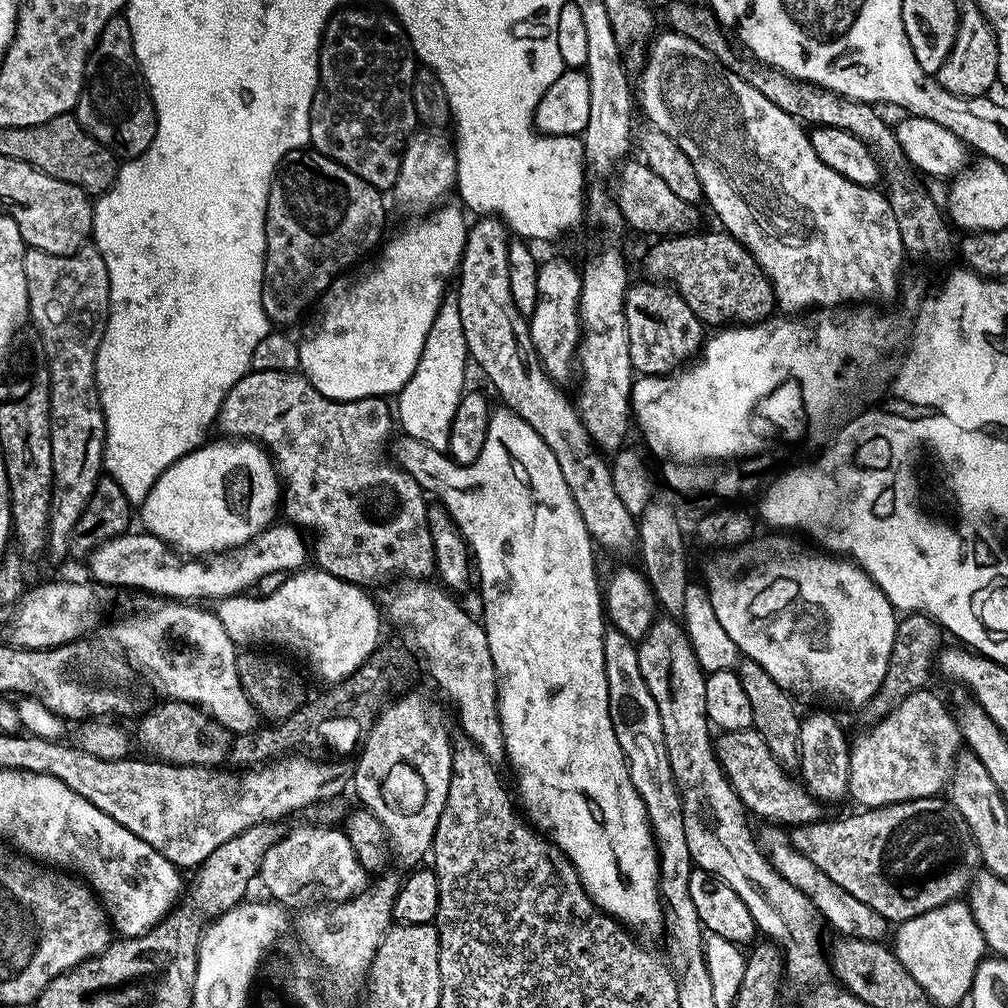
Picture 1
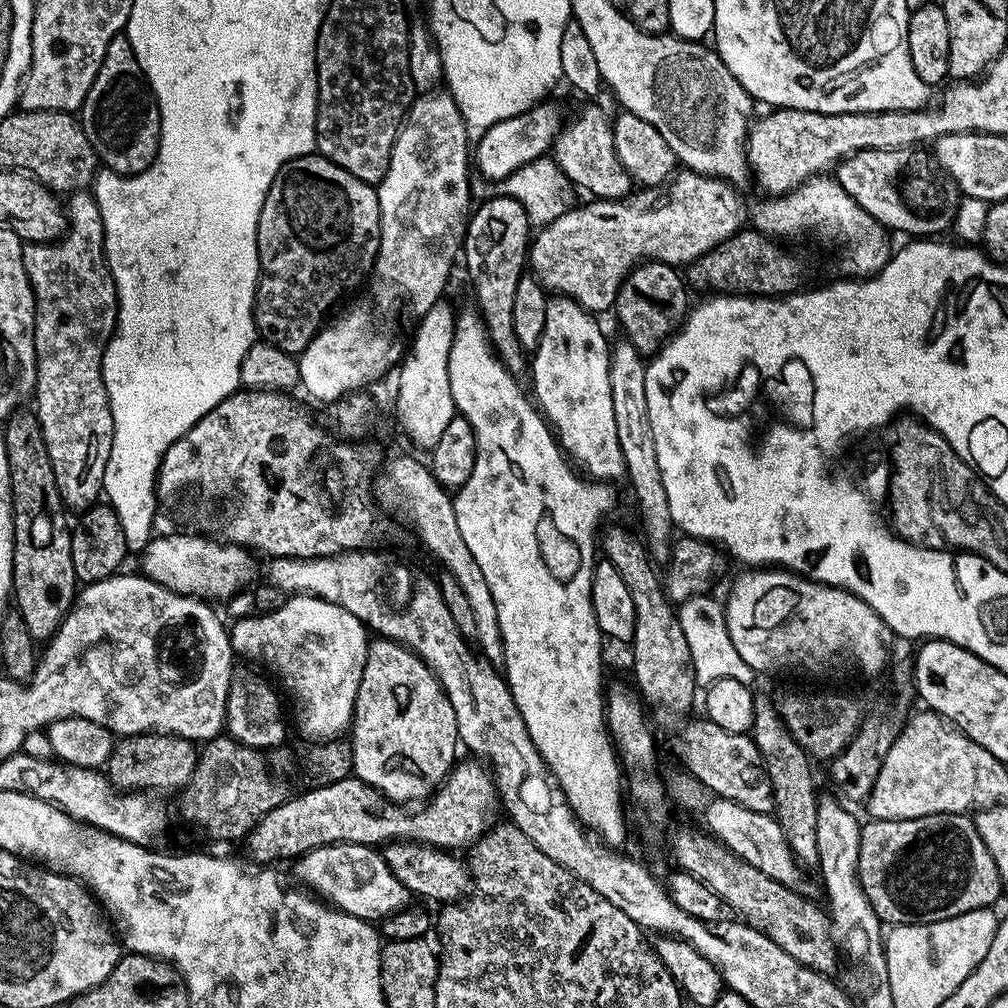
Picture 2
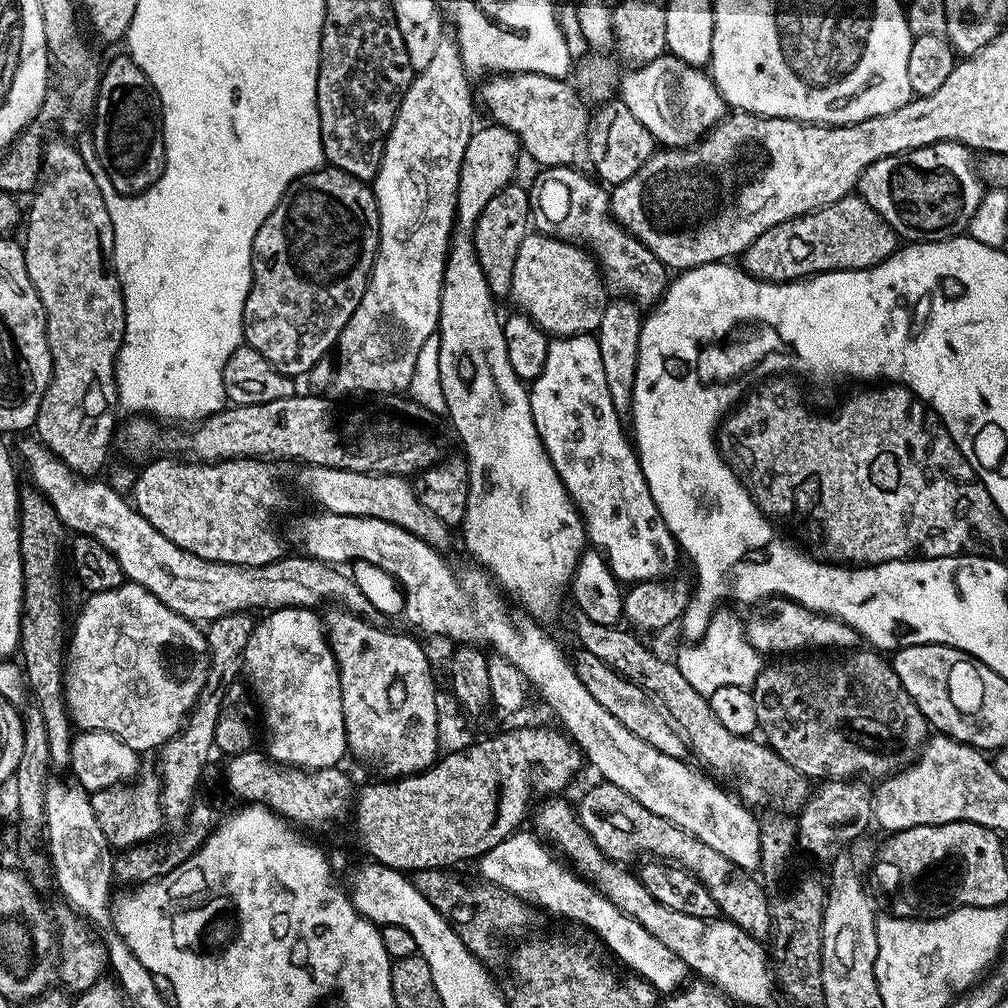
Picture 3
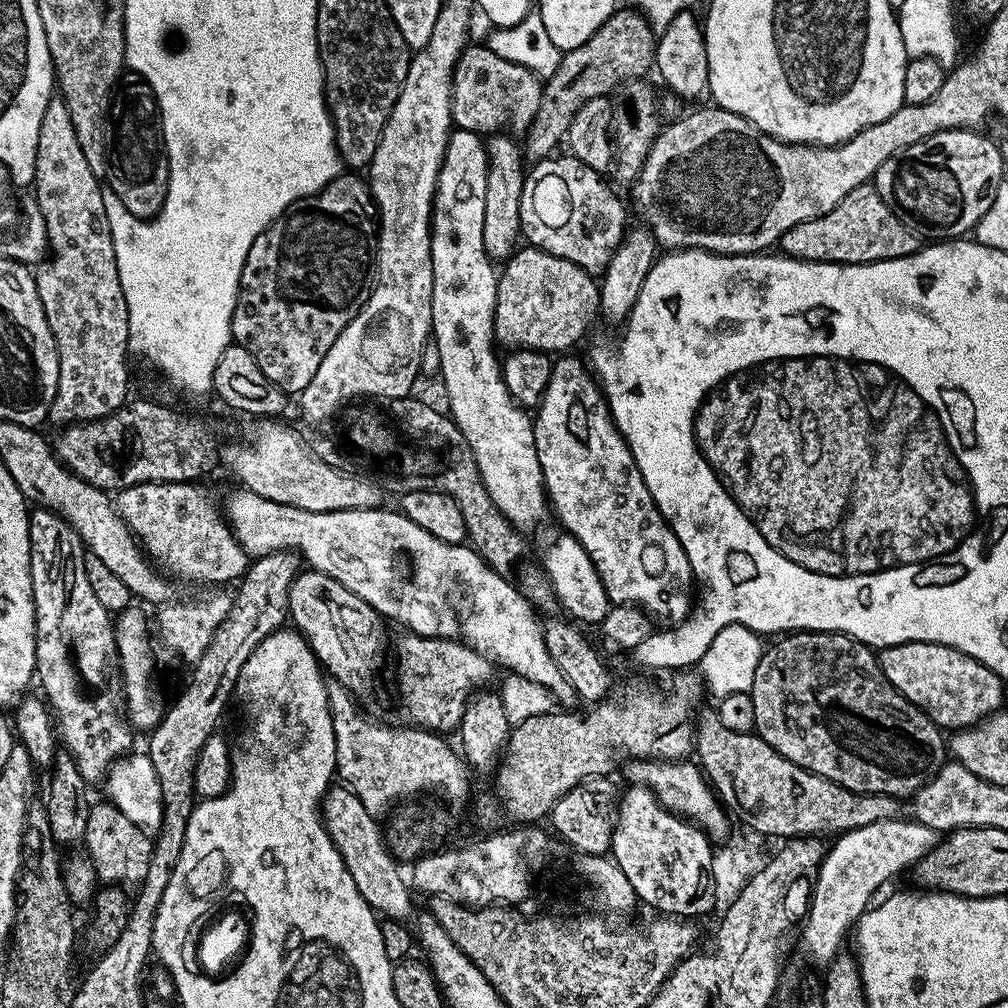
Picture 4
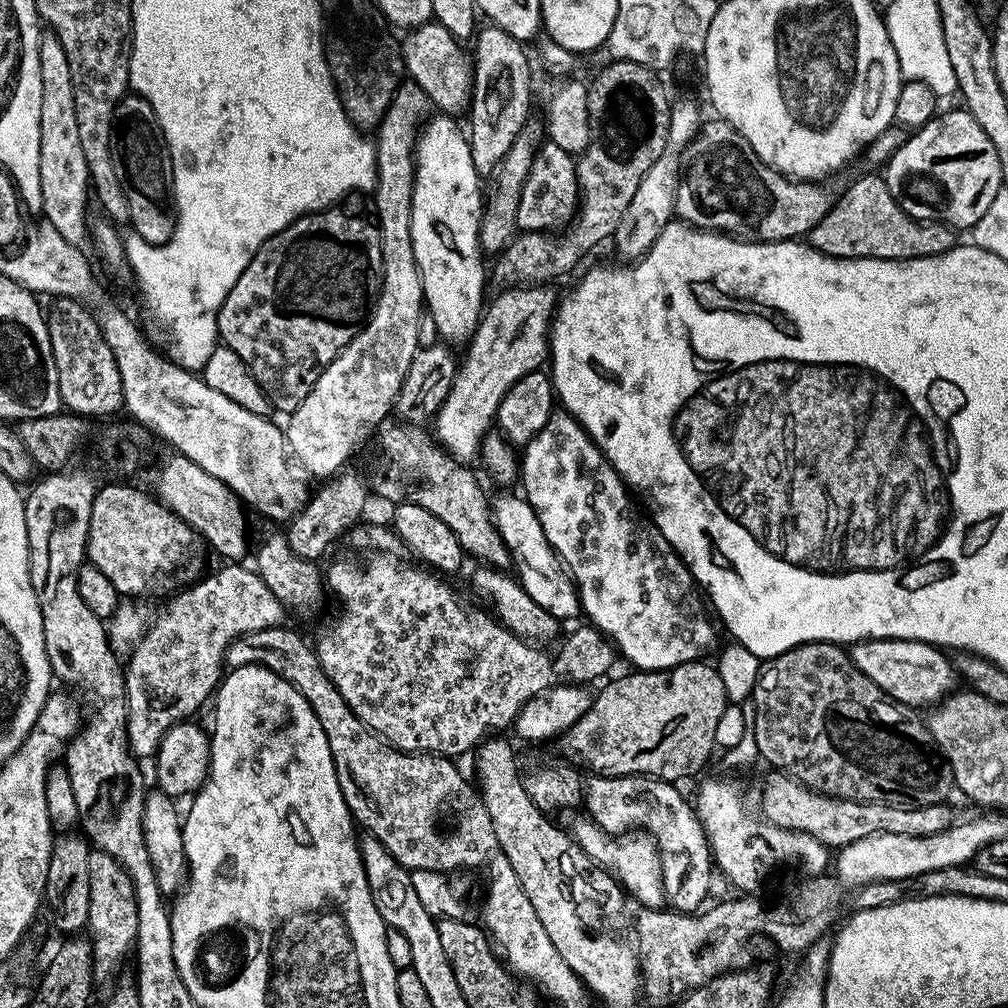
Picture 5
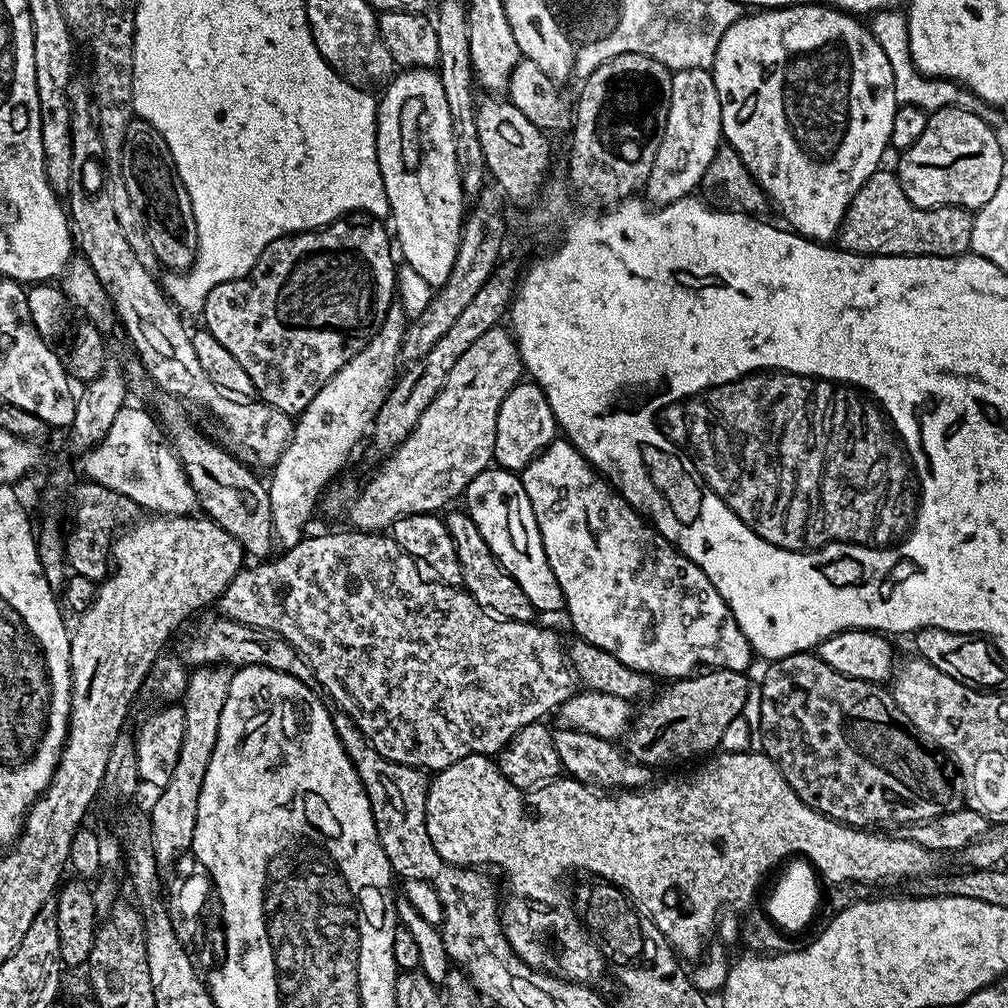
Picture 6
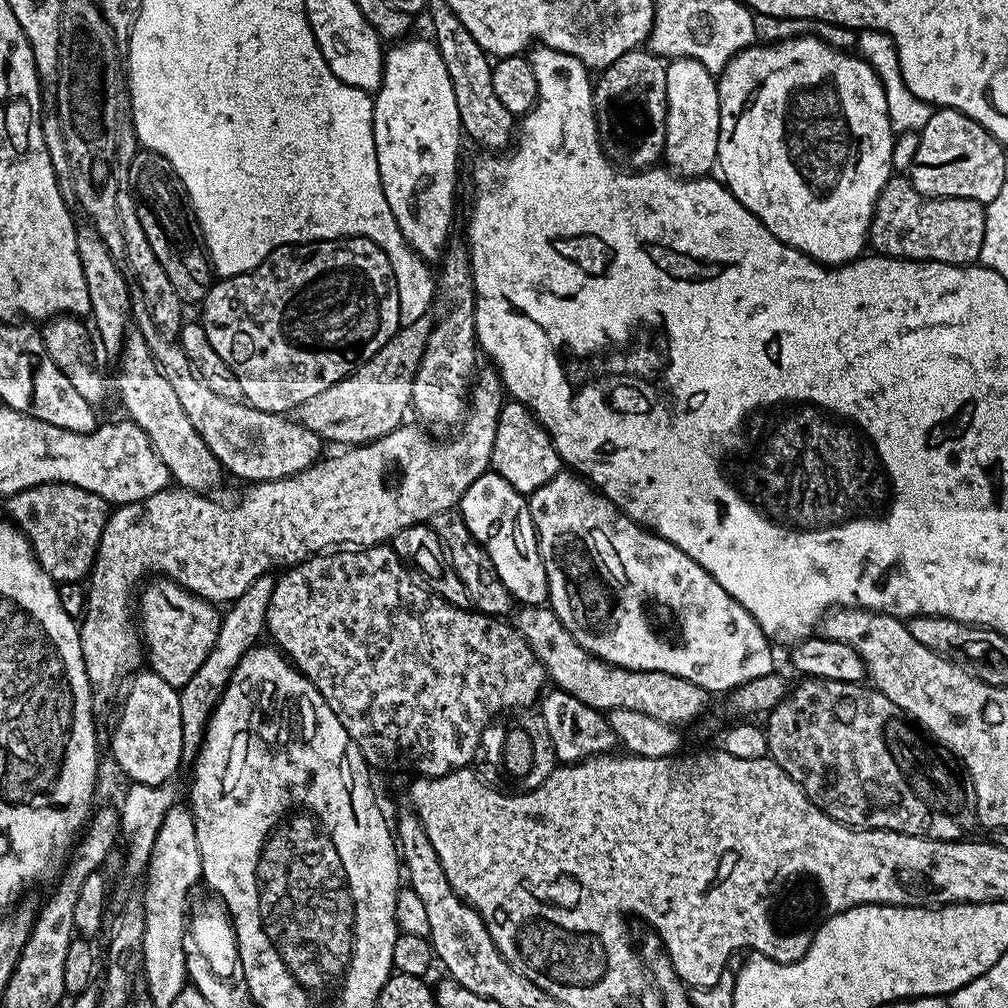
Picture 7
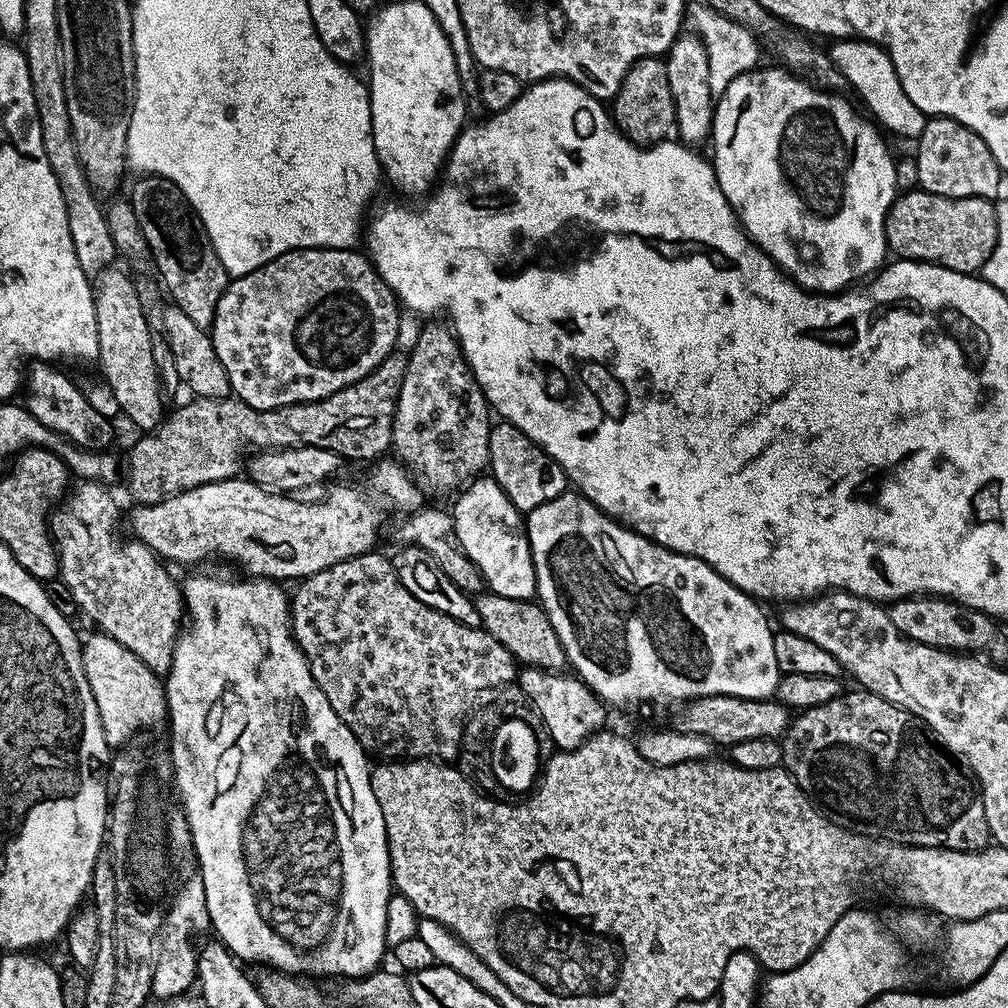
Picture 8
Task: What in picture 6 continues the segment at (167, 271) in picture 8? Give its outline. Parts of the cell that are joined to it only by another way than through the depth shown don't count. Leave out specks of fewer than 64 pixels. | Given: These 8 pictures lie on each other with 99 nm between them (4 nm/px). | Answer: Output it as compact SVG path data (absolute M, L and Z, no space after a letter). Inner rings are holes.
M129 119L122 146L122 178L126 178L130 202L136 207L157 261L168 268L180 268L176 270L191 268L196 255L196 223L190 194L176 172L170 146L150 122Z

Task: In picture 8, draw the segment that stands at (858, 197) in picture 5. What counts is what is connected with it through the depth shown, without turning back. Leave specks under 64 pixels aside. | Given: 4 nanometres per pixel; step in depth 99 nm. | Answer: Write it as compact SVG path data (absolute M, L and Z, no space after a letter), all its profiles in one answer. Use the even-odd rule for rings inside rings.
M923 190L900 192L888 208L884 233L893 257L976 274L998 242L996 206L986 196L954 198Z

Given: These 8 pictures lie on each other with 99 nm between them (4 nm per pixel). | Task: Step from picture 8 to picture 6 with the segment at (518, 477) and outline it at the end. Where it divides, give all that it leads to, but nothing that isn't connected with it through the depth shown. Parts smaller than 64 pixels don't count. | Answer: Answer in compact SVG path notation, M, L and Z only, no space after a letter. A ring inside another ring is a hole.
M535 382L515 384L506 394L506 398L502 398L502 406L498 410L492 459L507 472L519 474L531 460L536 459L545 448L550 447L557 436L556 419L550 410L550 402L539 384Z

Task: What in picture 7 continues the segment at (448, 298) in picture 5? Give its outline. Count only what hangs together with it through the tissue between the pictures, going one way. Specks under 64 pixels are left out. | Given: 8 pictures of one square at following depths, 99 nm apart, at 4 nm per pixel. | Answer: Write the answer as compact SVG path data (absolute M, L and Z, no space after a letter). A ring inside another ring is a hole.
M405 39L397 43L397 48L389 47L384 57L384 77L380 89L374 93L372 105L372 125L374 126L374 146L378 158L378 174L382 178L382 190L386 194L386 202L390 202L390 210L396 215L398 226L406 238L406 242L414 252L429 262L439 261L450 239L452 228L452 211L456 208L456 163L460 160L460 140L462 129L458 118L458 102L454 102L454 86L450 86L450 74L446 70L446 62L442 62L442 54L436 49L431 39L412 40Z

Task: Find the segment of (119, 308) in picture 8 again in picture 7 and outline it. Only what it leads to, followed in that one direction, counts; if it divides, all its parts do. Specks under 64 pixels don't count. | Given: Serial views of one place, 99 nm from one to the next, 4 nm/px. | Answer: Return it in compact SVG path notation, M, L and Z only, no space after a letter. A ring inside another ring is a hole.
M129 331L124 338L124 347L118 353L118 359L120 369L116 372L116 392L120 395L121 406L124 407L123 415L148 435L149 442L158 458L162 458L169 477L179 487L189 492L215 493L215 488L226 479L224 468L218 458L214 458L210 446L206 446L198 430L190 426L190 418L186 418L186 410L182 410L182 402L178 402L174 386L166 382L141 332Z

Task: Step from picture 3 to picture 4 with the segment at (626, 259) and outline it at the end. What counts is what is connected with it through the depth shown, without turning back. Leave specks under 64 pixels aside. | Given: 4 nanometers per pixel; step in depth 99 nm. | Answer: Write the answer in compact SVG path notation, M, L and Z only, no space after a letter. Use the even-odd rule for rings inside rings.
M565 154L561 160L556 159L549 158L531 165L531 180L522 190L520 203L520 231L523 239L530 242L531 247L574 262L589 274L603 273L613 252L626 239L624 208L619 198L604 185L605 177L601 173L571 154ZM548 200L557 200L560 204L548 204ZM552 215L556 215L556 221L546 225L536 236L536 220L544 224L548 216Z

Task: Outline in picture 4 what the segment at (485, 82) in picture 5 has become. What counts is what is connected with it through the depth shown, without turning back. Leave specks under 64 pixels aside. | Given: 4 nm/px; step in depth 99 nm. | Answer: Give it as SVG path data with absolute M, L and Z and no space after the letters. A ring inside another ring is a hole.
M496 134L487 141L488 177L486 178L486 214L482 218L482 246L489 260L493 262L507 261L517 251L522 233L520 231L520 203L522 190L526 186L526 166L522 161L522 148L515 144L508 134Z

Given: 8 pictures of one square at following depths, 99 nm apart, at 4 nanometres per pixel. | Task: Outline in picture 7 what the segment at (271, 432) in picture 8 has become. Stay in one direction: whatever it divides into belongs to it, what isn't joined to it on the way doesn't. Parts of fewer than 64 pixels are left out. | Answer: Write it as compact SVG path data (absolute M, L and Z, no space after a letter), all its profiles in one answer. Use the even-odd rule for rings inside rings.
M426 315L418 318L418 322L403 325L396 336L390 338L390 342L386 342L386 346L382 346L382 350L378 350L378 354L374 354L374 358L367 360L361 368L334 382L334 386L322 390L322 394L314 394L314 398L299 404L294 409L295 422L306 430L318 434L321 441L333 440L336 444L344 444L340 446L369 444L372 440L382 438L395 428L401 427L405 423L404 415L409 415L410 412L414 374L418 374L418 366L422 362L422 354L426 350L426 342L432 333L433 323L433 317Z

